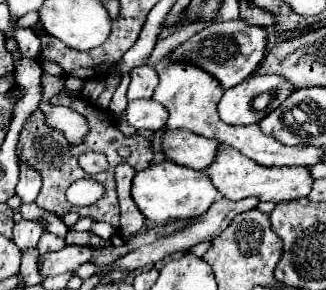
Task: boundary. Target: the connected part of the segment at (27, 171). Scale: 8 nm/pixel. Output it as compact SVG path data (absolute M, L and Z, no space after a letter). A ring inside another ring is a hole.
M22 163L16 195L22 199L22 203L34 203L34 199L38 197L38 191L40 191L40 173L36 173L32 167Z

